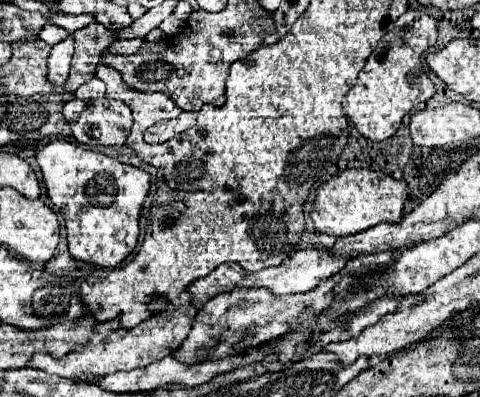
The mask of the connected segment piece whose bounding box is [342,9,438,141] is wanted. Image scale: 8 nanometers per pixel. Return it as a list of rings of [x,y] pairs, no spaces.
[[[406,11],[390,33],[382,37],[372,55],[368,57],[364,69],[360,71],[356,85],[346,93],[342,107],[358,133],[372,141],[384,141],[392,137],[404,115],[412,111],[420,101],[428,101],[434,95],[434,85],[422,71],[422,53],[436,45],[436,19],[424,11]]]

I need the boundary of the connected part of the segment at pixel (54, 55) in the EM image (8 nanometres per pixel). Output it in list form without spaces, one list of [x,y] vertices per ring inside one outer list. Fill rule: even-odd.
[[[72,35],[66,41],[62,41],[62,43],[52,47],[52,51],[48,55],[48,79],[54,85],[62,85],[66,81],[72,53],[74,53],[74,39],[72,39]]]

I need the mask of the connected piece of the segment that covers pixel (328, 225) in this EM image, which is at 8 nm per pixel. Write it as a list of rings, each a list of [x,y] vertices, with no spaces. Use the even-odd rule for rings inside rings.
[[[346,169],[318,187],[310,215],[316,231],[334,237],[346,237],[362,233],[378,223],[398,223],[402,219],[402,207],[406,199],[406,181],[396,181],[390,175],[370,169]]]

